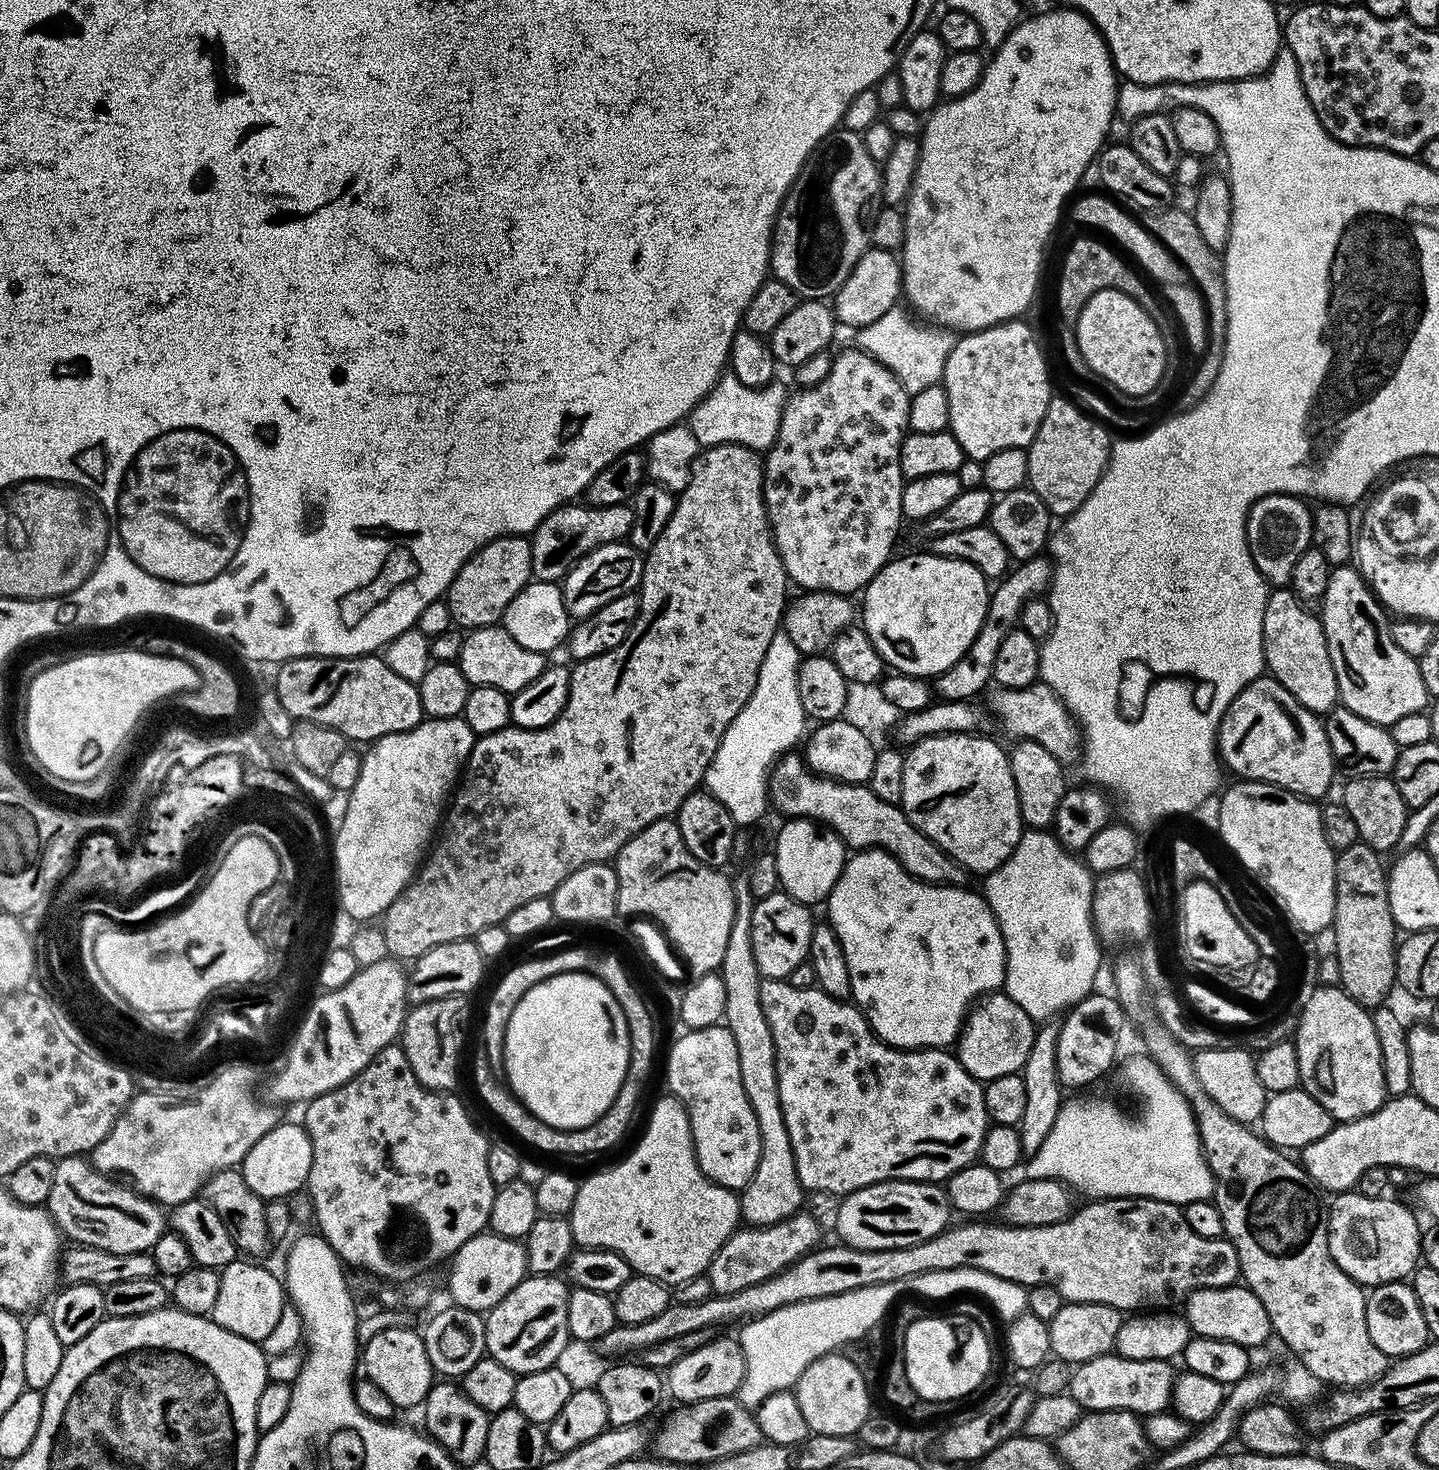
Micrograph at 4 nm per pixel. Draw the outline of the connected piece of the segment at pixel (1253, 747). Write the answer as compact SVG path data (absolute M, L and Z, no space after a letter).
M1265 674L1258 677L1254 682L1250 682L1240 691L1234 698L1234 702L1230 702L1230 706L1226 710L1226 714L1220 719L1220 729L1216 731L1216 750L1218 759L1225 769L1228 768L1240 780L1257 780L1263 784L1273 784L1287 792L1293 792L1295 796L1303 796L1305 800L1313 802L1319 801L1319 796L1324 796L1332 788L1332 779L1338 773L1338 765L1336 759L1332 757L1330 750L1330 742L1326 738L1326 730L1322 723L1321 717L1315 712L1306 710L1306 706L1302 706L1294 698L1294 694L1290 694L1290 690L1286 690L1286 686L1279 684L1277 680L1273 680L1271 675Z

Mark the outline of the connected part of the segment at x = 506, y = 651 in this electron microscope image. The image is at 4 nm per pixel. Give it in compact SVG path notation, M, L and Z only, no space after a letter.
M503 626L491 628L474 628L465 635L458 661L462 674L466 674L468 683L473 686L494 686L498 690L515 694L521 692L546 667L546 656L543 652L526 650L526 646L518 646L514 638Z

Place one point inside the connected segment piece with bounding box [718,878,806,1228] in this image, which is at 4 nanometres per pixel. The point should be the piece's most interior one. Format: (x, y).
(774, 1194)

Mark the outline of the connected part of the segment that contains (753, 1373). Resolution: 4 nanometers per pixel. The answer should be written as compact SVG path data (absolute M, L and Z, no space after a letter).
M955 1268L954 1270L942 1270L941 1272L927 1272L911 1276L907 1280L890 1282L889 1284L879 1284L878 1286L866 1286L858 1290L850 1290L846 1294L838 1294L830 1298L818 1298L810 1302L798 1302L797 1304L787 1304L770 1314L758 1317L757 1320L747 1321L744 1328L738 1333L740 1349L744 1355L744 1377L740 1383L738 1398L747 1408L755 1409L770 1394L775 1392L787 1392L795 1389L796 1383L800 1381L800 1376L819 1356L826 1356L843 1349L844 1345L860 1340L863 1336L869 1335L872 1328L888 1312L888 1307L895 1302L896 1296L900 1296L908 1287L912 1287L920 1296L925 1296L928 1300L944 1300L947 1296L956 1296L959 1292L977 1292L980 1296L985 1296L992 1303L992 1308L1004 1319L1010 1322L1018 1318L1023 1312L1028 1311L1028 1288L1022 1284L1015 1284L1009 1280L998 1278L994 1274L986 1274L977 1268Z

